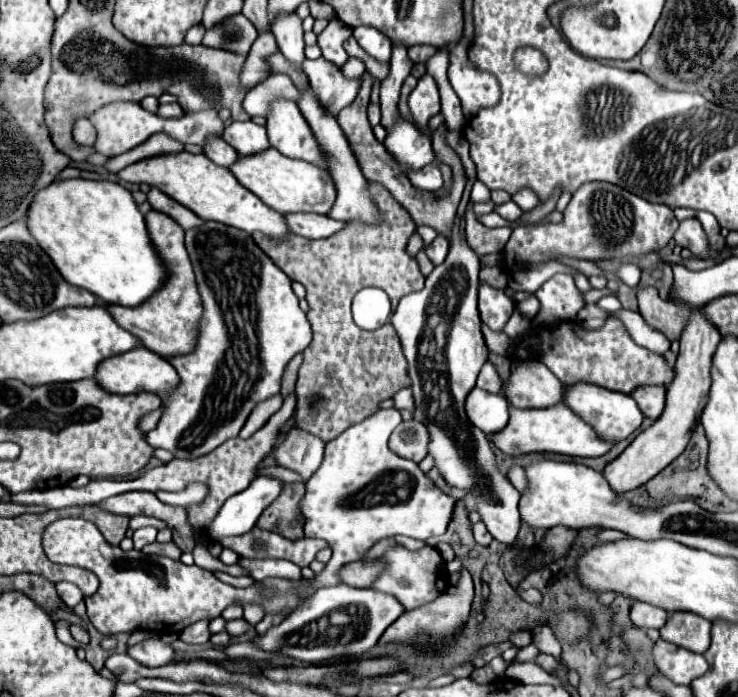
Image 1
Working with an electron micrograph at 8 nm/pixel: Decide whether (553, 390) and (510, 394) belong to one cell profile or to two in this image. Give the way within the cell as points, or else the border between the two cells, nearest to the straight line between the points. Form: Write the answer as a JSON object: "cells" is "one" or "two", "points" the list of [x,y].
{"cells":"one","points":[[543,385]]}

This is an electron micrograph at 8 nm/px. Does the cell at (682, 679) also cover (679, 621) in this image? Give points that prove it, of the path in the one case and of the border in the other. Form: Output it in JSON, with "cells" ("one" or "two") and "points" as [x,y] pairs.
{"cells":"two","points":[[658,636],[669,643],[673,643],[673,645],[677,645],[677,647],[688,649],[693,651],[693,653],[703,654]]}

